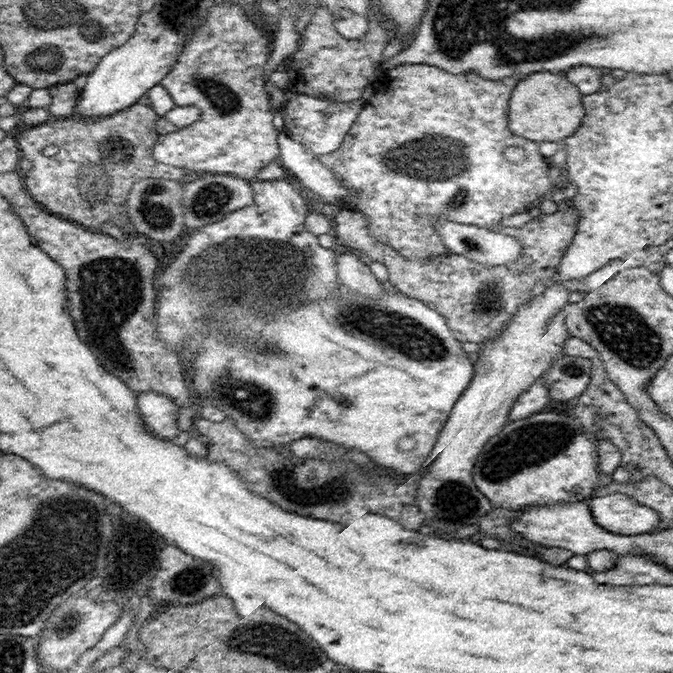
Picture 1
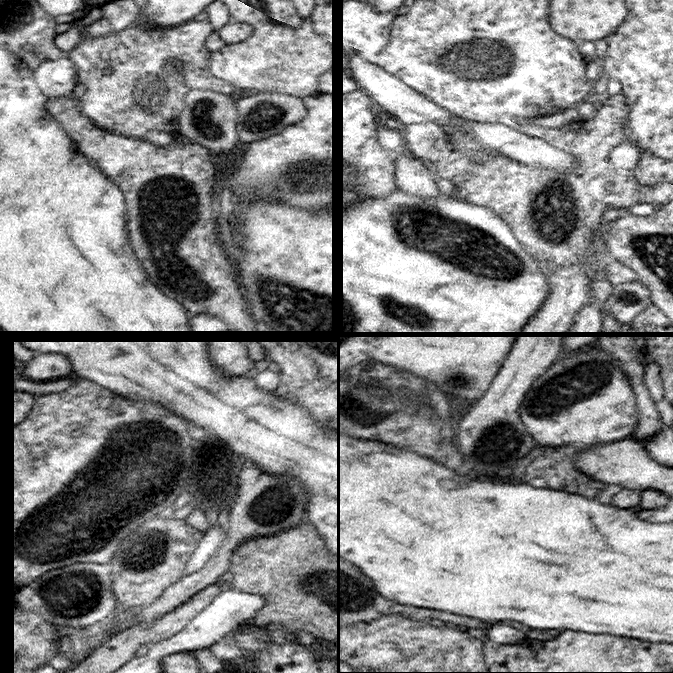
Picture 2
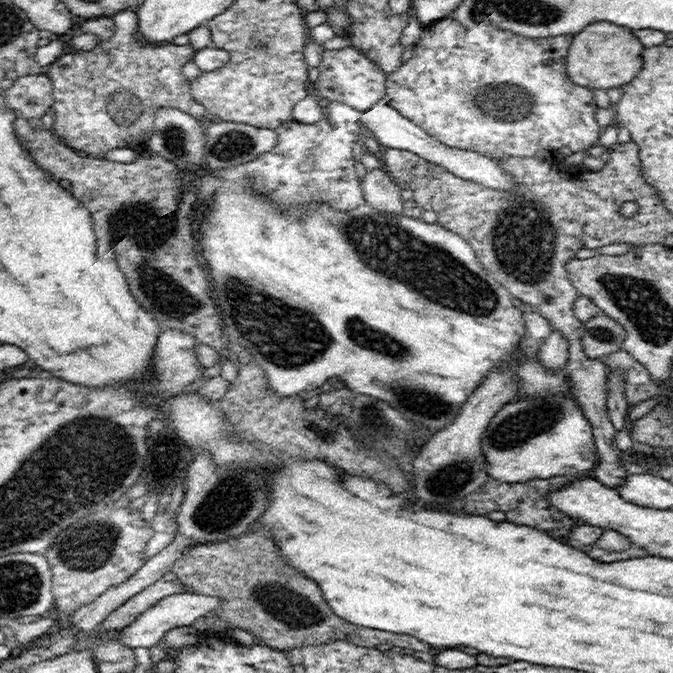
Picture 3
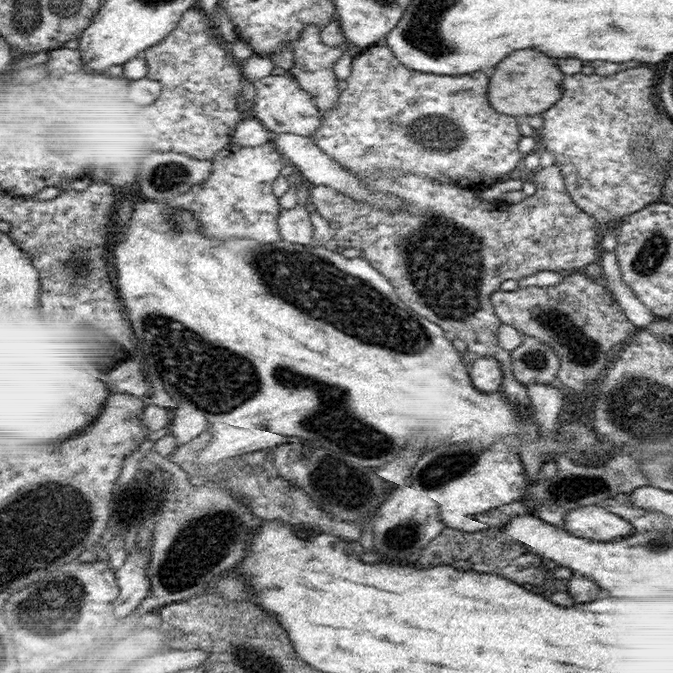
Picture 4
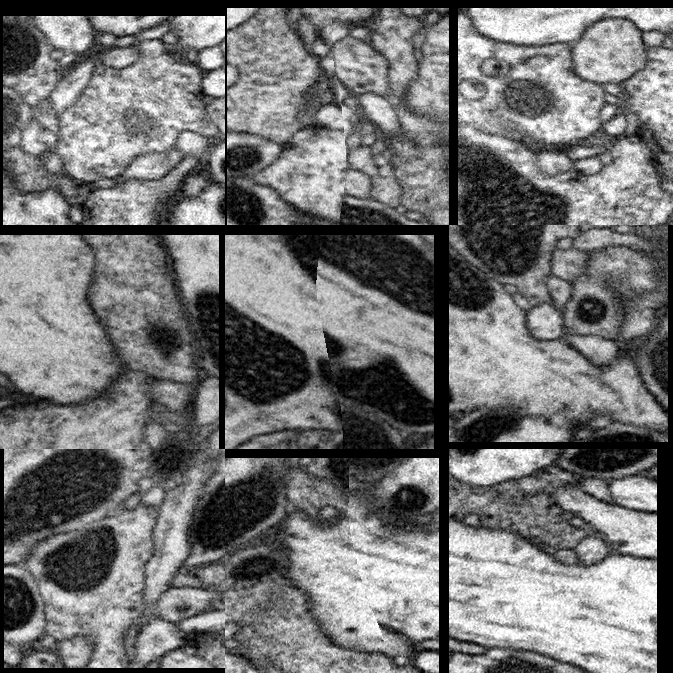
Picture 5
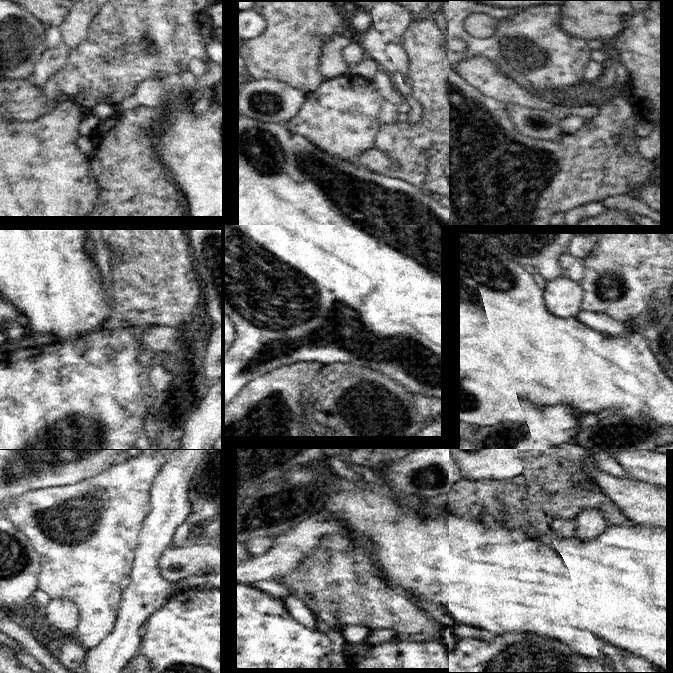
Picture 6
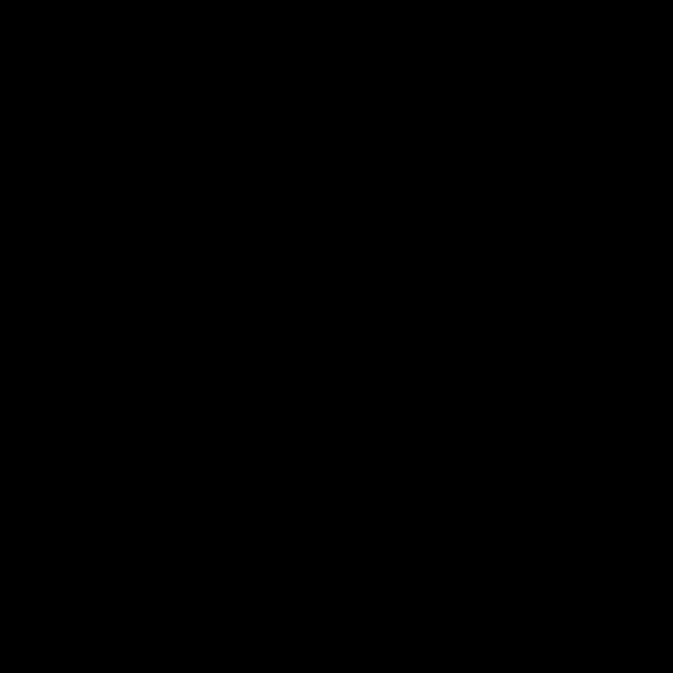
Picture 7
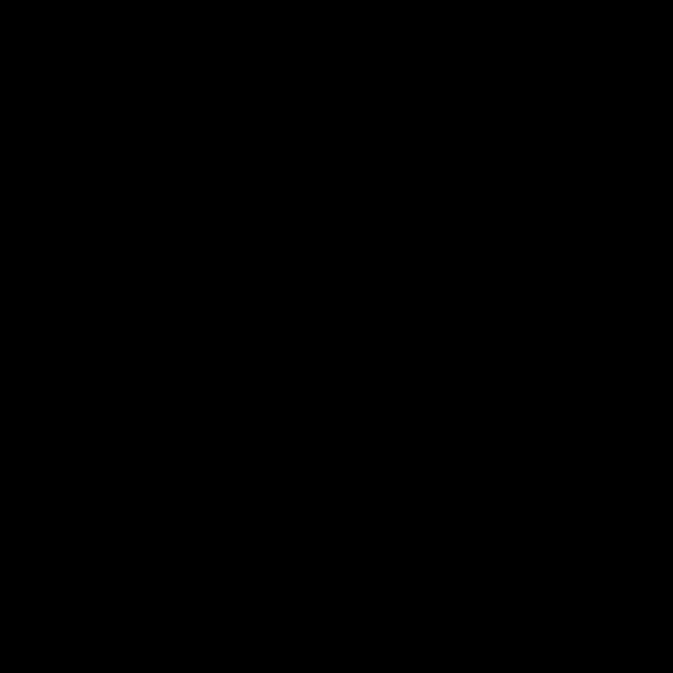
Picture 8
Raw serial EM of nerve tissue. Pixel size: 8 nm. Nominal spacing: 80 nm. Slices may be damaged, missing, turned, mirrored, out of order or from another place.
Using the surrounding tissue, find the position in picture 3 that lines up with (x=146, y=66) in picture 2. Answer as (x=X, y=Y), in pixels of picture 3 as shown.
(x=122, y=85)

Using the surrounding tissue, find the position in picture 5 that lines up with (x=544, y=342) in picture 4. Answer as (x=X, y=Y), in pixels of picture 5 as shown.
(x=600, y=298)

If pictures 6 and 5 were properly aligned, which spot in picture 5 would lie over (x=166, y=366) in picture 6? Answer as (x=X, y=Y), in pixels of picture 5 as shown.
(x=156, y=419)

